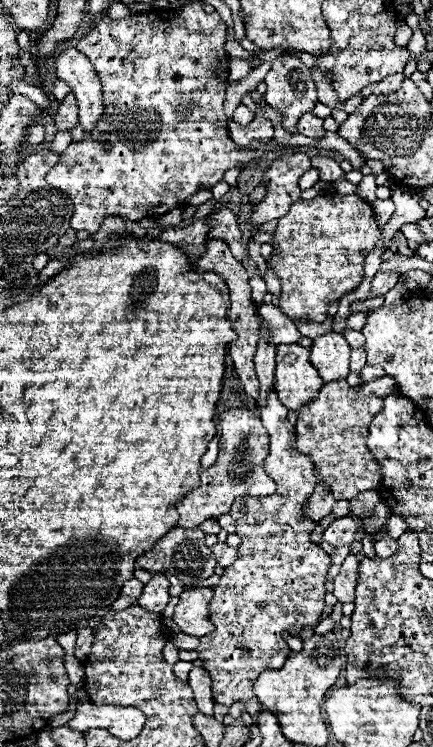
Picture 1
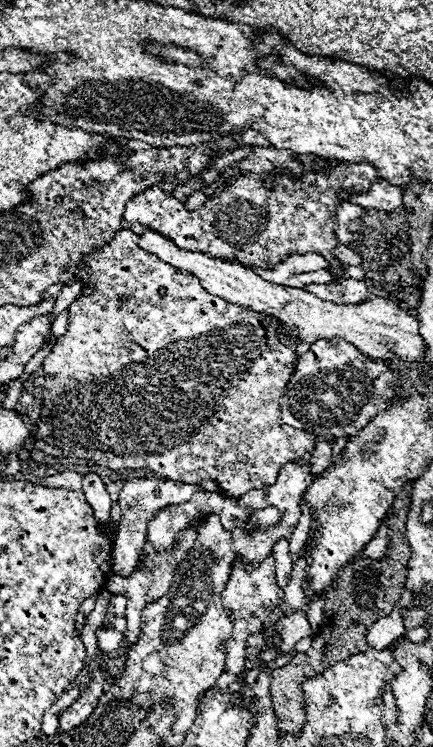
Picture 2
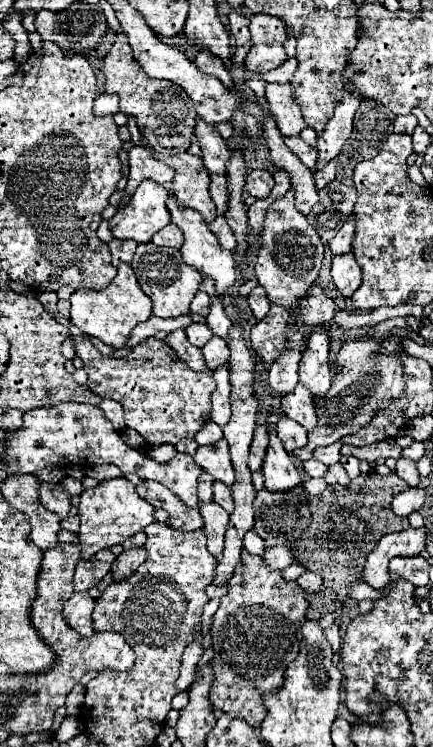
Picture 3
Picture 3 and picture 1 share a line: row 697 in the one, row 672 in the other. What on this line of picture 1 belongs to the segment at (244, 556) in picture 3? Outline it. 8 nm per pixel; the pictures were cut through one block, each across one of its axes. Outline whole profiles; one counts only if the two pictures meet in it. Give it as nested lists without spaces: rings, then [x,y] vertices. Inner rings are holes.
[[[274,390],[260,412],[262,424],[270,434],[270,454],[264,468],[276,482],[276,492],[272,496],[240,498],[232,504],[230,514],[242,542],[236,562],[224,568],[222,580],[210,600],[210,620],[216,630],[200,638],[200,646],[196,648],[202,666],[212,676],[214,700],[224,706],[244,702],[252,718],[258,718],[262,710],[260,700],[252,692],[256,678],[266,670],[282,668],[290,654],[282,632],[298,636],[304,626],[316,626],[320,622],[326,596],[324,580],[332,566],[330,554],[310,540],[314,522],[302,516],[306,500],[316,488],[314,462],[294,448],[296,434],[286,418],[288,408],[280,404]]]

